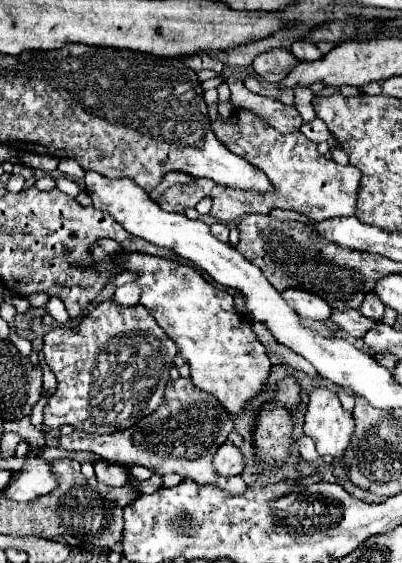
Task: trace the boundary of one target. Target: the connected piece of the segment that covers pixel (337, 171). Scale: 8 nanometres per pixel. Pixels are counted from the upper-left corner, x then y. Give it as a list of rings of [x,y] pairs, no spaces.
[[[232,110],[228,118],[216,116],[212,122],[212,130],[216,138],[234,154],[242,156],[254,168],[262,170],[272,182],[274,190],[268,194],[260,192],[240,192],[234,188],[224,188],[208,178],[194,178],[190,184],[176,184],[158,196],[158,204],[166,212],[182,212],[186,208],[194,208],[202,198],[212,198],[210,216],[230,222],[244,214],[268,214],[274,208],[280,210],[296,210],[316,222],[334,218],[334,216],[354,216],[356,212],[356,194],[360,182],[360,170],[354,166],[340,166],[334,160],[324,158],[316,142],[308,140],[302,132],[280,134],[272,126],[268,126],[260,116],[248,110]]]

